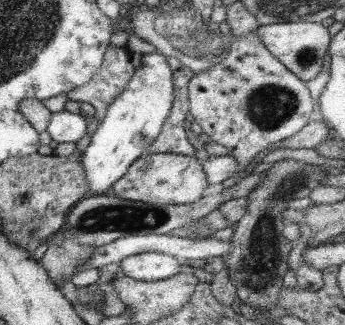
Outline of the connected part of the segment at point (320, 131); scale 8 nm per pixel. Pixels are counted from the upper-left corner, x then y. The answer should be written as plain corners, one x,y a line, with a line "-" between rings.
313,119
311,123
307,123
301,131
297,131
295,135
281,139
277,143
271,143
265,153
277,151
277,149
317,149
321,143
325,143
329,137
329,127
327,123
319,123
317,119

